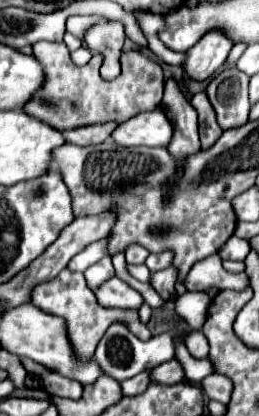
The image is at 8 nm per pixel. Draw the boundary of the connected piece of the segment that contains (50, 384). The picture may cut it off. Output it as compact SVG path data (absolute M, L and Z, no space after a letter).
M20 357L20 360L27 372L38 374L42 378L42 386L50 394L56 394L62 398L72 398L72 400L78 400L82 396L82 384L80 382L66 378L62 374L54 374L54 372L48 371L44 366L29 358Z

